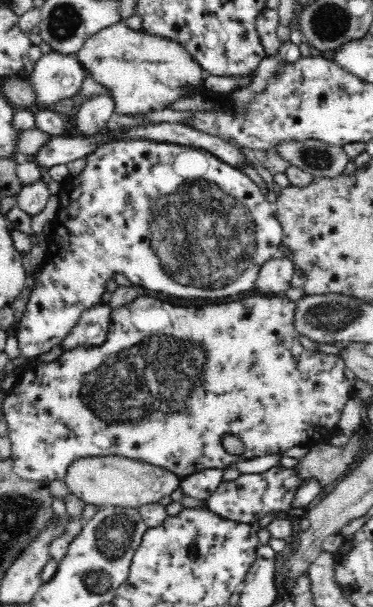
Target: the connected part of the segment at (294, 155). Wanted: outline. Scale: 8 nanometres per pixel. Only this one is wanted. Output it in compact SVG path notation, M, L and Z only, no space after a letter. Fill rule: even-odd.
M320 139L306 141L286 141L276 147L278 155L315 177L334 179L344 173L350 160L343 147L325 143Z

